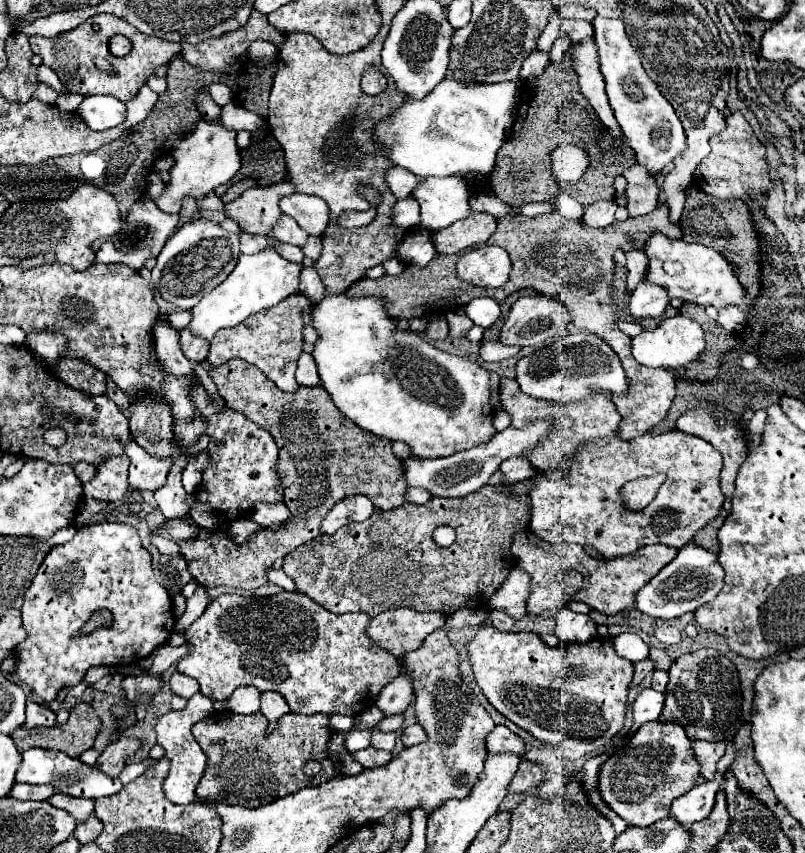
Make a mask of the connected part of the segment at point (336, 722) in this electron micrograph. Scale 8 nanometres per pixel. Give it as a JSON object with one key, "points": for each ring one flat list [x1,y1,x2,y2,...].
{"points":[[334,714,330,716,330,728,334,732,348,732,354,728,358,716,344,716,344,714]]}

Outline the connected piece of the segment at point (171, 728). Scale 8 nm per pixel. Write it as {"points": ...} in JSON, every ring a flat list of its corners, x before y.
{"points":[[196,694,188,700,188,706,180,712,166,712,164,716,160,716,158,724,156,724,156,734,158,734,158,744,166,750,166,758,170,760,170,772,164,780,164,794,170,802,174,804,186,805,190,802,204,802,200,800,198,796,194,796,194,788,196,784,200,782,200,776,204,772,204,766,206,766,206,756,202,752,202,748,198,746,198,742,194,740,194,734,192,734,192,726,202,720,204,716,208,716,210,712,214,710,212,702,204,696,204,694]]}

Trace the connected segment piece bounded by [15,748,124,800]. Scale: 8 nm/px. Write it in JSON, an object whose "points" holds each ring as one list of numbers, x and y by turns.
{"points":[[32,748,22,754,22,764,16,772,15,781,24,784,50,784,56,788,56,792,64,792,74,798,92,798,92,800,102,798,102,796,112,796,112,794,120,792,124,786,120,782,120,778,112,778,112,776,100,772,96,768,96,764,94,766,84,764,82,760,70,758,56,750,48,750,48,762,46,762,44,748]]}

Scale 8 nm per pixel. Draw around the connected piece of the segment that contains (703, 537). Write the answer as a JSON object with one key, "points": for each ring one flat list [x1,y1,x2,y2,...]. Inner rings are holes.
{"points":[[722,508,722,510,720,510,720,514,718,514,714,520,710,520,704,528,700,528,700,530,696,532,694,542,696,542,696,544,700,544,700,546,710,548,710,552,714,552,714,554,716,554,716,552,718,552,718,530,720,530,720,526,724,524,726,516,728,516,728,512]]}

